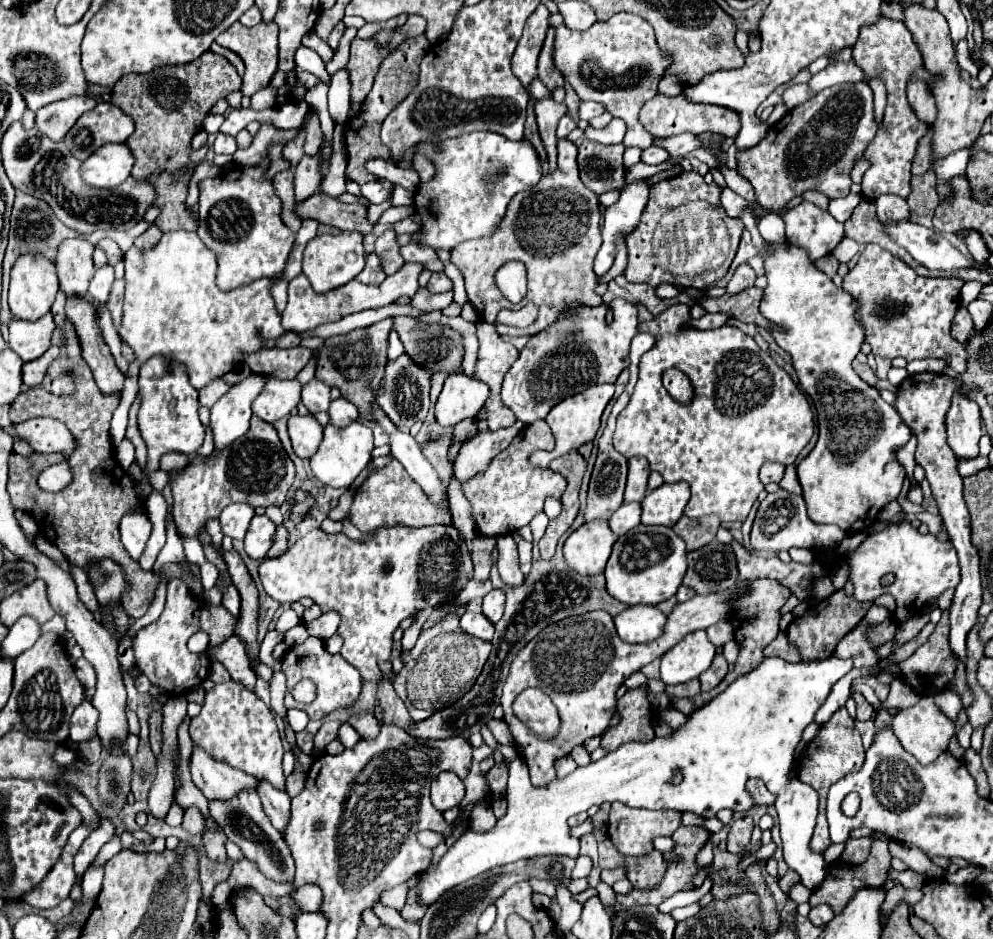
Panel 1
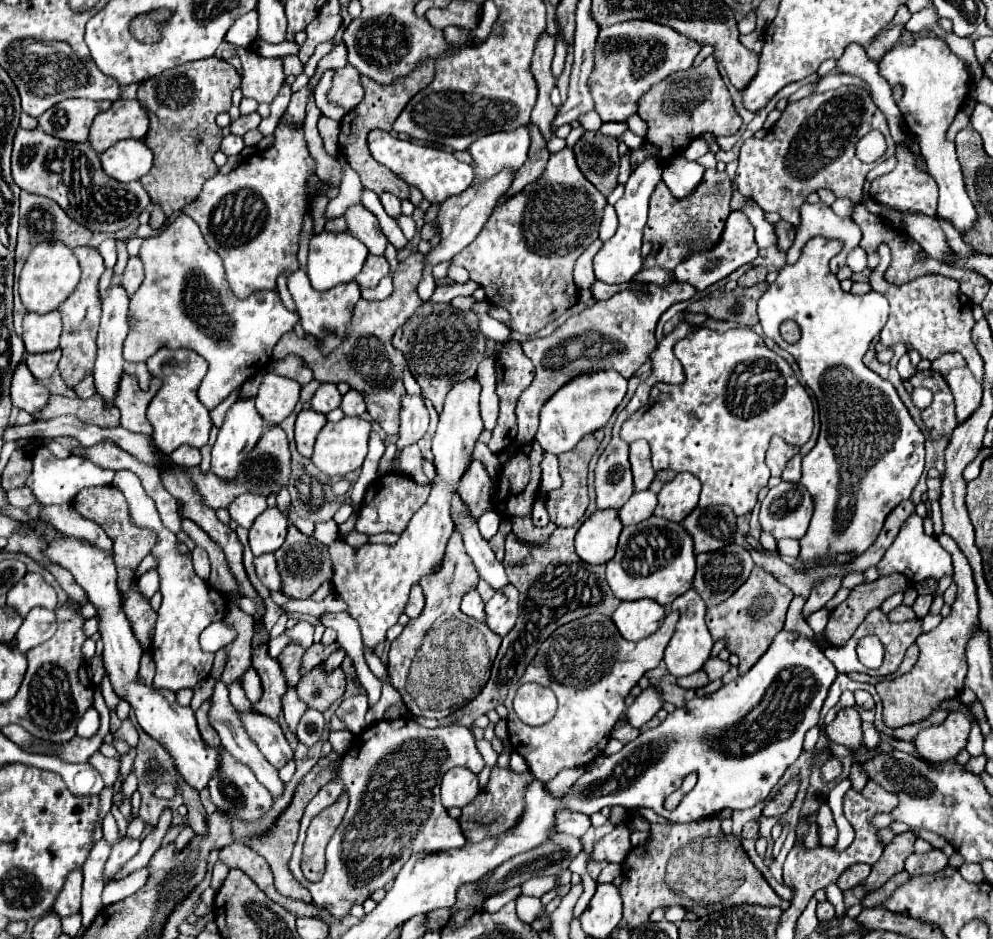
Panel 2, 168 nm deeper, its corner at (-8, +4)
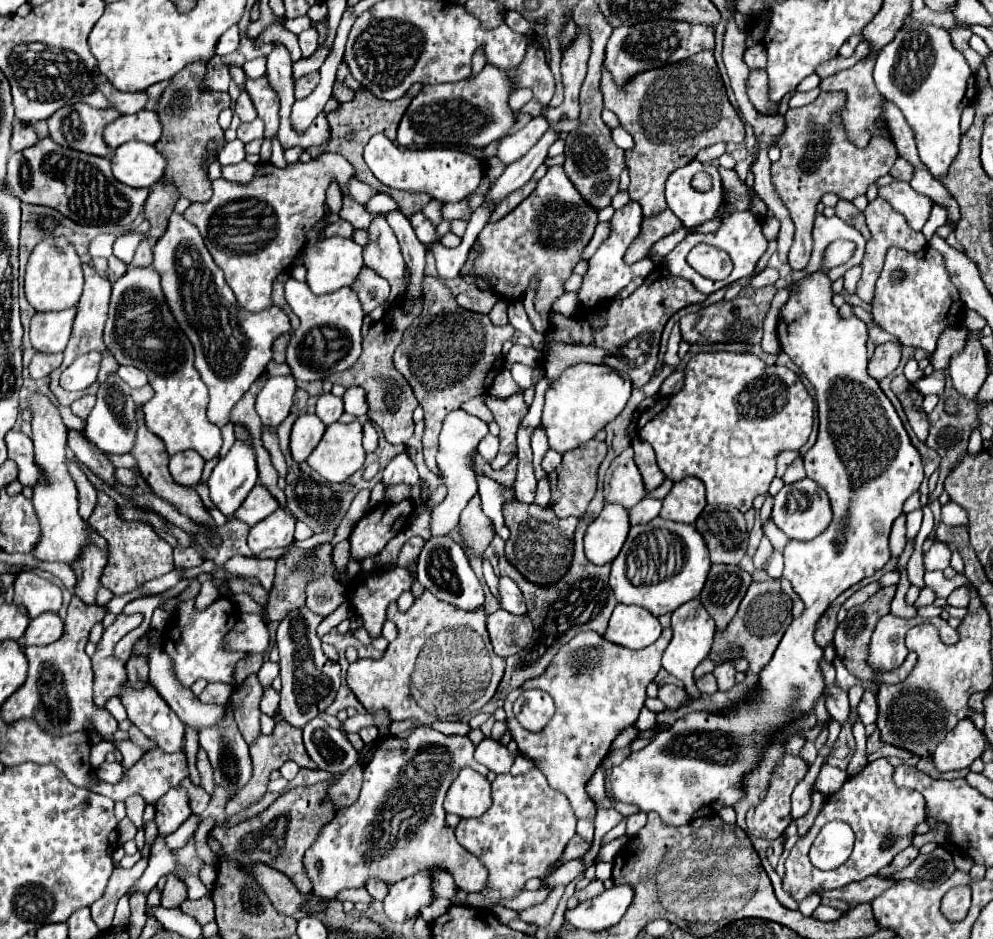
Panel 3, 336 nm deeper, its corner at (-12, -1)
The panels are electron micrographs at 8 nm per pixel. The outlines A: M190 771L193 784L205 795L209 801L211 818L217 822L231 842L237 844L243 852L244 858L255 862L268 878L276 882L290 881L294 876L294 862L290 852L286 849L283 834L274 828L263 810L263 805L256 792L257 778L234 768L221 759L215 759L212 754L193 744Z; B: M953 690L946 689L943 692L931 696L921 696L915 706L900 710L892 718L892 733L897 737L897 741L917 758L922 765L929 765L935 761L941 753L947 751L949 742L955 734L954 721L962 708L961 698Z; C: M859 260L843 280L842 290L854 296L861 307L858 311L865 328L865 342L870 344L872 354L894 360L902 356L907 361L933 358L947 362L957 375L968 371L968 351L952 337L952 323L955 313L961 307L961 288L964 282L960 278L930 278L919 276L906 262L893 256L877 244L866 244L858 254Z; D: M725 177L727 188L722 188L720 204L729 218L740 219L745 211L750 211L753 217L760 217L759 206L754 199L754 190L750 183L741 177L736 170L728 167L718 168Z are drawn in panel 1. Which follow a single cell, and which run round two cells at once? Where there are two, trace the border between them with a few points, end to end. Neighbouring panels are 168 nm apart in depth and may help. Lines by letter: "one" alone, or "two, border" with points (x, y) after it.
A: two, border (255, 789), (246, 787), (240, 789), (231, 797), (223, 799), (213, 798), (209, 801)
B: two, border (934, 697), (934, 704), (953, 721)
C: one
D: two, border (728, 187), (742, 196), (755, 203)

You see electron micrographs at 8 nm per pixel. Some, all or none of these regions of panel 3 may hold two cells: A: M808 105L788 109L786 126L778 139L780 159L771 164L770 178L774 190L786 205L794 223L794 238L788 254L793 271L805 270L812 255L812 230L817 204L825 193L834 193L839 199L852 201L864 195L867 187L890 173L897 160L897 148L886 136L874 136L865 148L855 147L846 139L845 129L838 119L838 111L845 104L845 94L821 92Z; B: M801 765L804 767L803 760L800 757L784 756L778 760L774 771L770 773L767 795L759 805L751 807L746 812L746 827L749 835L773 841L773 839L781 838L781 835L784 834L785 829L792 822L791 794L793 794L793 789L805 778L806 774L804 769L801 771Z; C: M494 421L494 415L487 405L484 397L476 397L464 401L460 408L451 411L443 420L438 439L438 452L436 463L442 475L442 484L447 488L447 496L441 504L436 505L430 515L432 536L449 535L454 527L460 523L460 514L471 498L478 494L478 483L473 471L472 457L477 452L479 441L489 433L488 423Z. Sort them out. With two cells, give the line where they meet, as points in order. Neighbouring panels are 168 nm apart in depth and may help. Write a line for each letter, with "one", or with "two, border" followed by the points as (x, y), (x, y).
A: one
B: one
C: two, border (460, 408), (474, 415), (487, 423)

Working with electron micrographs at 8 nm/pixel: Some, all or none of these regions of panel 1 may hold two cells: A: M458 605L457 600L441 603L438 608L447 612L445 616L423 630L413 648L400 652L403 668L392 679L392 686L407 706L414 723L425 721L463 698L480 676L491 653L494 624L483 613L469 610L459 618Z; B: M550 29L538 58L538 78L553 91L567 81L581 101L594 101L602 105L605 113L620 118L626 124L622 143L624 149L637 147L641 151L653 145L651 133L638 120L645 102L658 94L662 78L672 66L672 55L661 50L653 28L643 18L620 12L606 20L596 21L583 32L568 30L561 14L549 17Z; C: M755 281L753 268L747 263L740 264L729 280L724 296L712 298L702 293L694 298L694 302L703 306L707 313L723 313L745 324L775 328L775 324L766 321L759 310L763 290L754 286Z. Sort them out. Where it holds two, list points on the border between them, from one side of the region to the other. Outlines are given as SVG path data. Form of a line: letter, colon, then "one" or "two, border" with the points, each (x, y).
A: two, border (460, 618), (460, 627), (467, 633), (489, 641)
B: two, border (550, 27), (555, 31), (552, 58), (559, 72), (566, 80)
C: two, border (753, 284), (751, 287), (737, 293), (726, 294)

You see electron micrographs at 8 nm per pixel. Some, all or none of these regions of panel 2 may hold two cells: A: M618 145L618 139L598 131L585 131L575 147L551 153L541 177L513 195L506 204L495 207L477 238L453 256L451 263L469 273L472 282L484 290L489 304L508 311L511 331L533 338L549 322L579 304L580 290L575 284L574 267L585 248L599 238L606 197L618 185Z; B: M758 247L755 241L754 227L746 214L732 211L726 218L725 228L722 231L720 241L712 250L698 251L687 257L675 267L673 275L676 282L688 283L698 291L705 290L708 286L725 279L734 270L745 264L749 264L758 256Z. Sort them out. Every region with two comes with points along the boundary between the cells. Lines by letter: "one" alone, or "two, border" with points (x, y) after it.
A: two, border (574, 147), (573, 156), (580, 171), (606, 196)
B: one

